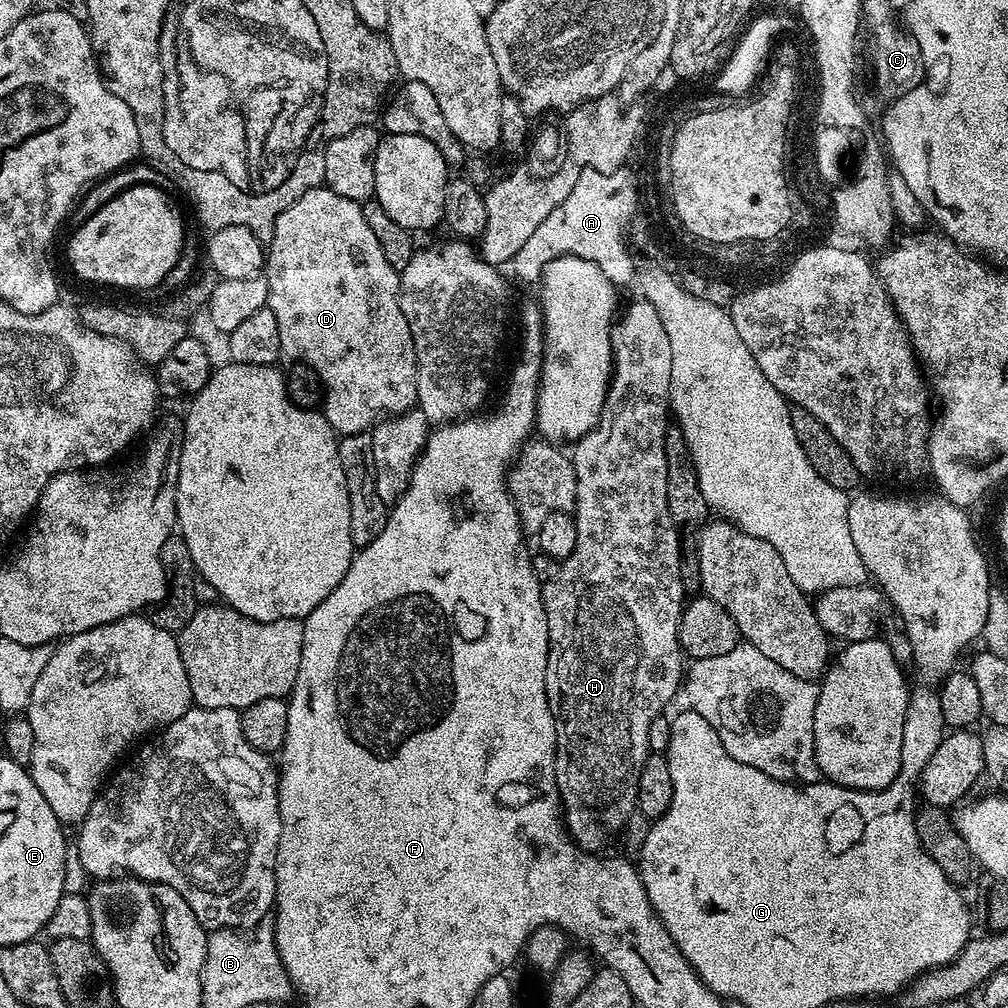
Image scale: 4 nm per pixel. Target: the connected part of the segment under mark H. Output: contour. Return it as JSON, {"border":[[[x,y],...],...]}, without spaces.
{"border":[[[637,298],[628,309],[619,313],[618,319],[612,325],[612,380],[608,383],[608,393],[606,394],[606,402],[604,409],[600,415],[600,421],[594,426],[594,430],[590,430],[581,440],[575,441],[573,452],[570,452],[570,459],[574,466],[574,474],[576,475],[576,507],[574,509],[574,519],[577,526],[577,542],[574,543],[574,550],[559,565],[556,577],[552,581],[543,585],[544,593],[544,609],[546,610],[546,626],[548,627],[548,661],[546,662],[546,698],[548,705],[552,711],[554,718],[554,726],[556,727],[556,785],[560,791],[560,807],[562,809],[562,819],[565,828],[568,830],[569,836],[572,837],[577,848],[589,853],[596,854],[601,851],[600,848],[608,840],[608,832],[619,833],[632,811],[636,810],[636,795],[638,794],[638,778],[642,774],[642,766],[649,758],[648,735],[650,734],[650,722],[654,722],[654,718],[658,718],[665,711],[664,707],[671,702],[676,696],[676,691],[681,691],[682,681],[686,676],[686,657],[680,650],[680,639],[678,638],[678,626],[680,625],[680,613],[683,612],[686,603],[686,595],[684,596],[685,577],[682,575],[682,547],[680,548],[680,536],[677,525],[673,524],[670,518],[670,510],[666,502],[666,446],[664,439],[670,427],[670,338],[666,338],[666,326],[662,326],[662,318],[658,318],[658,310],[654,310],[654,306],[648,300]]]}

